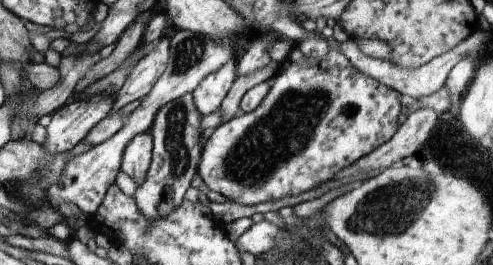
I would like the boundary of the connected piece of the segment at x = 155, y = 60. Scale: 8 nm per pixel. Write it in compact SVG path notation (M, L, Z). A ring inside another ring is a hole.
M160 38L158 46L134 65L133 70L118 91L114 106L108 116L118 112L126 104L146 96L154 88L158 78L164 74L168 59L169 41L166 38Z

